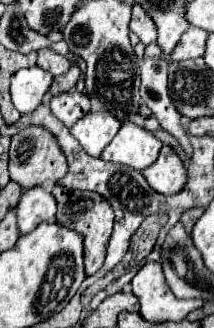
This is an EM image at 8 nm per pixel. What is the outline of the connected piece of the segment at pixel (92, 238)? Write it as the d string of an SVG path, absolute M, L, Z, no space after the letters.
M62 186L52 188L52 196L58 202L58 212L56 212L56 222L66 226L68 230L74 230L82 234L84 238L84 266L86 266L86 276L96 274L106 256L106 246L108 238L112 234L112 222L114 222L114 212L110 204L96 192L76 192L76 190L66 190Z

